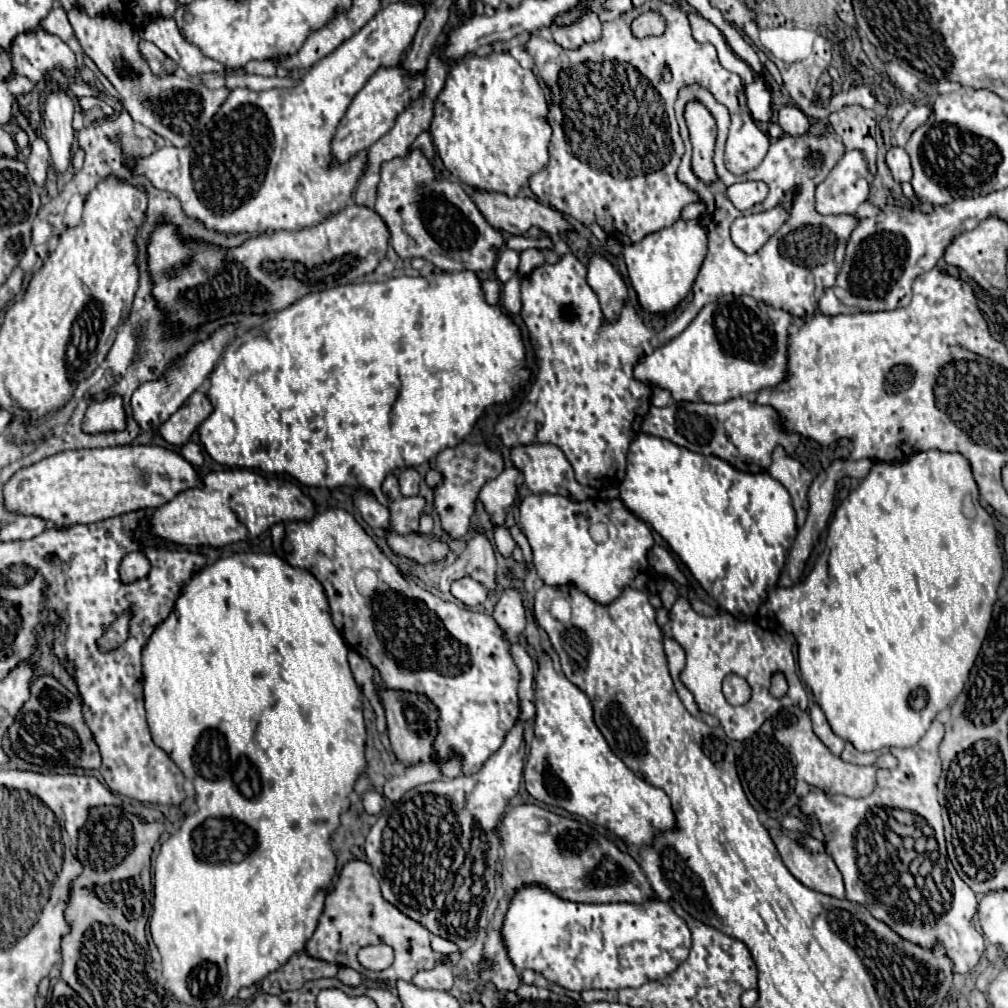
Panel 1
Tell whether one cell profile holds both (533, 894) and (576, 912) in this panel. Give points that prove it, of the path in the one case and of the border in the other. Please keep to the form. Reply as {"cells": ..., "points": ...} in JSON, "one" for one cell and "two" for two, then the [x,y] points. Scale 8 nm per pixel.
{"cells":"one","points":[[555,911]]}

